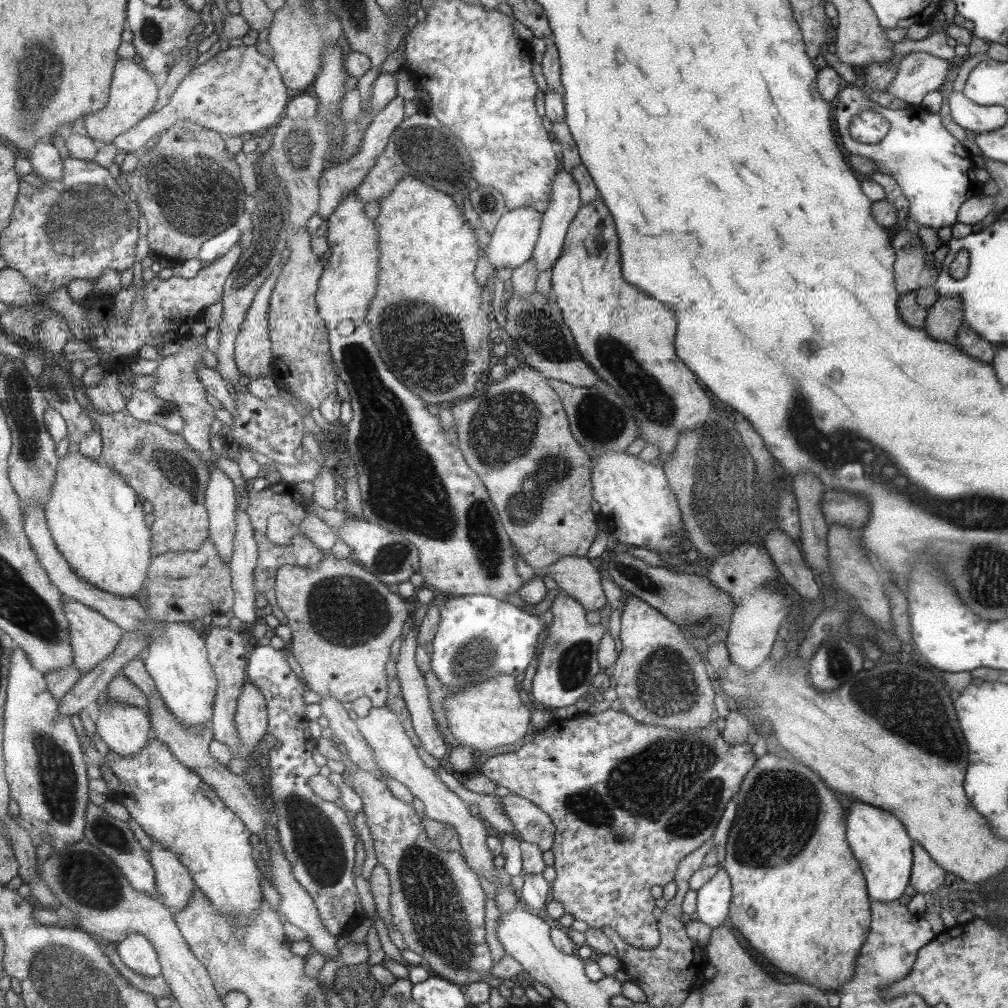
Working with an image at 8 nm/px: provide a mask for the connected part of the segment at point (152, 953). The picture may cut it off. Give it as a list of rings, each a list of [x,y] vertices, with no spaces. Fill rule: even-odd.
[[[129,933],[125,940],[116,944],[121,962],[135,973],[149,978],[161,976],[160,963],[156,955],[156,949],[145,938],[145,935]]]

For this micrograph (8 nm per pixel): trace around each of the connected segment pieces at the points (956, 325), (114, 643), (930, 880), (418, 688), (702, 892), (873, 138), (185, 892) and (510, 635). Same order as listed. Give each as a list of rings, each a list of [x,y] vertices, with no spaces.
[[[947,296],[936,298],[927,310],[924,330],[929,332],[937,342],[952,344],[957,330],[961,328],[964,314],[964,303],[961,298]]]
[[[65,597],[65,612],[69,618],[72,631],[72,646],[75,652],[75,666],[83,672],[89,672],[105,661],[113,651],[121,644],[121,637],[124,631],[121,630],[116,622],[108,619],[101,611],[91,608],[85,603],[75,601],[69,597]]]
[[[913,846],[912,882],[909,883],[917,893],[931,892],[943,881],[945,872],[933,862],[931,855],[924,847]]]
[[[411,626],[408,630],[409,633],[401,640],[395,664],[400,693],[408,710],[415,735],[417,735],[417,738],[421,741],[420,747],[422,747],[429,756],[439,761],[441,765],[445,765],[447,763],[447,752],[449,752],[450,746],[446,743],[443,735],[438,730],[435,720],[431,715],[431,709],[429,709],[427,687],[425,687],[425,681],[423,680],[423,675],[421,675],[420,667],[416,665],[415,654],[417,643],[414,631],[414,626]]]
[[[720,870],[696,891],[697,919],[709,928],[717,928],[727,918],[729,902],[729,878]]]
[[[865,109],[853,116],[849,124],[851,136],[857,142],[877,144],[884,140],[890,127],[888,119],[873,109]]]
[[[155,841],[147,853],[155,872],[156,892],[161,902],[175,911],[185,909],[185,905],[189,905],[189,897],[193,897],[195,884],[184,863]]]
[[[489,595],[449,596],[439,607],[439,622],[433,639],[431,639],[432,654],[430,659],[431,671],[447,689],[447,693],[459,691],[467,685],[479,683],[495,675],[519,676],[531,662],[537,634],[541,632],[541,622],[531,616],[526,610],[515,607],[505,600],[496,599]]]

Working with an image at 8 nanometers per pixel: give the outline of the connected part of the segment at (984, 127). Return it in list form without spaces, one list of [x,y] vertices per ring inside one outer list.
[[[951,91],[948,100],[949,114],[955,124],[974,133],[987,133],[1001,128],[1007,122],[1007,109],[999,105],[979,106],[961,91]]]

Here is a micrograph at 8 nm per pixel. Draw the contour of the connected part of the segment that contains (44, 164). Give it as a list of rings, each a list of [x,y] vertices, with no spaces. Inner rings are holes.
[[[39,141],[29,153],[35,173],[39,177],[53,181],[65,176],[65,164],[61,152],[53,146],[51,141]]]

